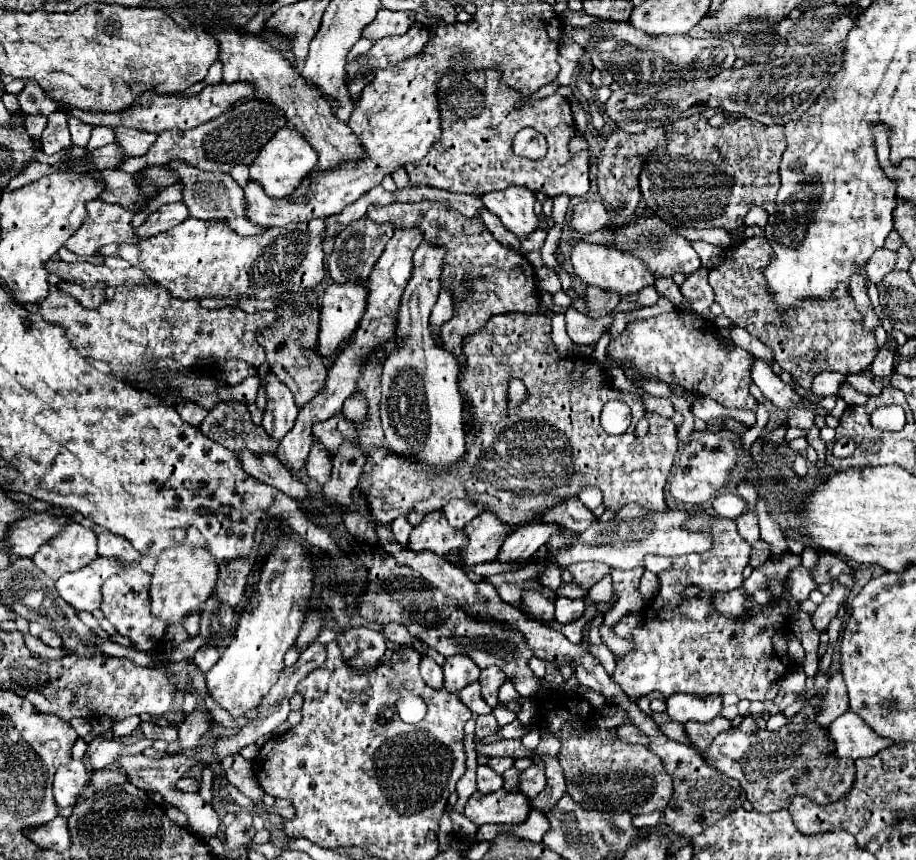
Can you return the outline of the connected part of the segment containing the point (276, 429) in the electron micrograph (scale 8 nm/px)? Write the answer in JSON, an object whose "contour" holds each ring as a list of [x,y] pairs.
{"contour":[[[273,374],[267,378],[267,410],[263,412],[263,428],[269,436],[273,436],[275,442],[279,442],[295,424],[299,408],[293,402],[291,390],[279,380],[275,380]]]}

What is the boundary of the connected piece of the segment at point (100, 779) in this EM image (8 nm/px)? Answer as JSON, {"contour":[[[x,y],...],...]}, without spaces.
{"contour":[[[95,770],[93,772],[93,778],[91,778],[91,788],[93,790],[105,790],[109,786],[115,786],[115,784],[123,784],[127,782],[127,776],[121,772],[121,770]]]}

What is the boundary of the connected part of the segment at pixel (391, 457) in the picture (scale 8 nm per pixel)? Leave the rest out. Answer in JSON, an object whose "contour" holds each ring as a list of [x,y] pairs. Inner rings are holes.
{"contour":[[[507,312],[491,318],[483,330],[463,340],[463,356],[465,364],[461,366],[457,384],[459,392],[463,394],[463,416],[475,422],[471,426],[465,424],[465,456],[449,468],[429,470],[429,466],[403,458],[383,446],[371,448],[367,454],[369,470],[363,474],[359,490],[377,522],[389,524],[401,514],[427,514],[431,510],[441,510],[451,498],[483,502],[489,512],[495,512],[501,518],[523,518],[527,510],[539,510],[537,516],[541,516],[547,506],[553,506],[563,498],[577,496],[587,484],[597,486],[603,492],[603,504],[615,512],[623,506],[623,502],[639,502],[649,510],[667,510],[663,488],[677,452],[673,420],[647,412],[641,396],[613,388],[607,380],[607,370],[595,366],[597,362],[593,356],[573,352],[561,358],[551,340],[551,318],[547,318],[547,314]],[[511,378],[519,378],[527,388],[527,398],[515,410],[509,410],[507,398]],[[609,400],[621,400],[633,410],[633,422],[621,436],[611,436],[601,428],[599,414]],[[641,418],[649,422],[649,432],[645,438],[635,436],[635,426]]]}

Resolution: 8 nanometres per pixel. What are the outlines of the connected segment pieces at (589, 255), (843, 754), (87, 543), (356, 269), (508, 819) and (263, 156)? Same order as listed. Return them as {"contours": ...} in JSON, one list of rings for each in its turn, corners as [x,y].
{"contours":[[[[579,242],[573,246],[569,260],[575,268],[575,274],[587,282],[589,286],[599,286],[605,290],[617,290],[621,296],[629,294],[629,292],[637,292],[645,286],[651,286],[655,282],[655,278],[651,276],[649,266],[637,258],[631,252],[623,252],[617,248],[609,248],[609,246],[601,246],[601,244],[587,244],[587,242]]],[[[845,712],[829,726],[829,738],[833,740],[833,750],[829,756],[835,758],[869,758],[891,744],[879,738],[857,714]]],[[[69,522],[57,536],[39,548],[39,552],[33,556],[33,562],[49,578],[57,580],[65,572],[75,572],[95,558],[95,532],[91,528],[83,528],[77,522]]],[[[361,218],[351,222],[337,238],[335,248],[331,256],[327,258],[327,272],[331,276],[331,282],[335,284],[347,284],[347,282],[365,282],[371,268],[379,260],[379,254],[383,254],[383,246],[389,242],[393,234],[393,228],[389,224],[377,224],[369,218]]],[[[503,788],[491,794],[475,792],[465,806],[465,816],[477,826],[487,824],[487,822],[523,824],[529,812],[531,812],[529,798],[523,798],[523,794],[519,792],[505,792]]],[[[287,126],[279,130],[275,138],[267,142],[267,146],[263,146],[257,160],[251,166],[251,178],[255,178],[255,182],[261,182],[271,198],[285,198],[287,194],[291,194],[291,190],[295,190],[295,186],[299,186],[303,176],[315,168],[315,164],[317,152],[307,144],[299,130]]]]}

